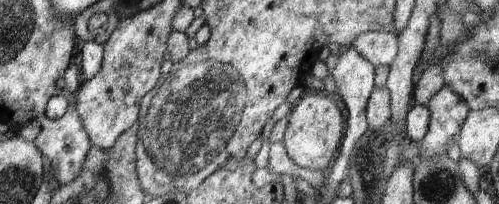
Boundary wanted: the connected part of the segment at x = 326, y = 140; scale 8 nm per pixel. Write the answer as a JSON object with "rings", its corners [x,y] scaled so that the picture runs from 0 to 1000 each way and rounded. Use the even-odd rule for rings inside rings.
{"rings":[[[609,456],[603,495],[579,549],[579,618],[565,701],[583,784],[605,824],[657,838],[663,775],[687,686],[687,574],[671,495],[661,471]]]}

